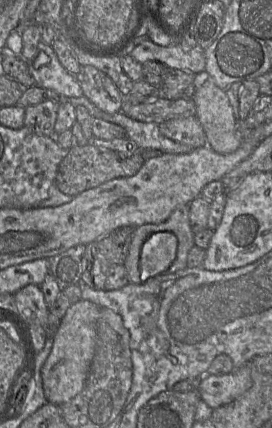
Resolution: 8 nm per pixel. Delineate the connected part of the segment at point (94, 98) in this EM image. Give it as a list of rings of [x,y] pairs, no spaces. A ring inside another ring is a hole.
[[[81,66],[76,79],[83,90],[83,96],[100,110],[110,114],[123,110],[125,97],[102,71],[93,66]]]

